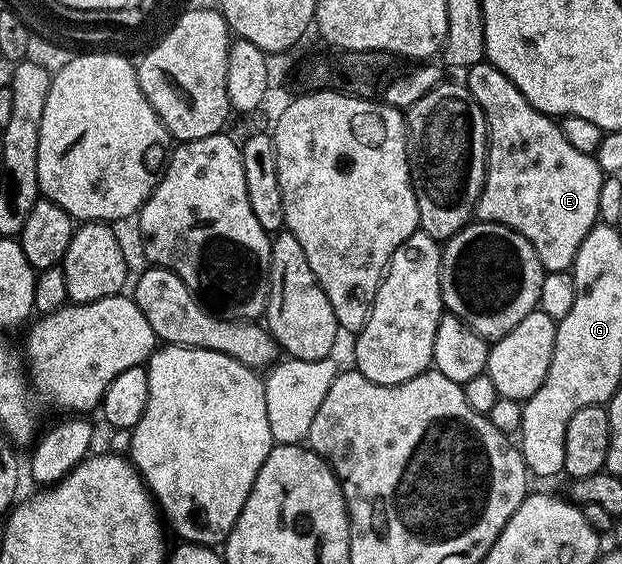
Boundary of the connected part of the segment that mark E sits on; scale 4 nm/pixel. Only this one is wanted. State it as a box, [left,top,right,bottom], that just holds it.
[463,61,603,273]

